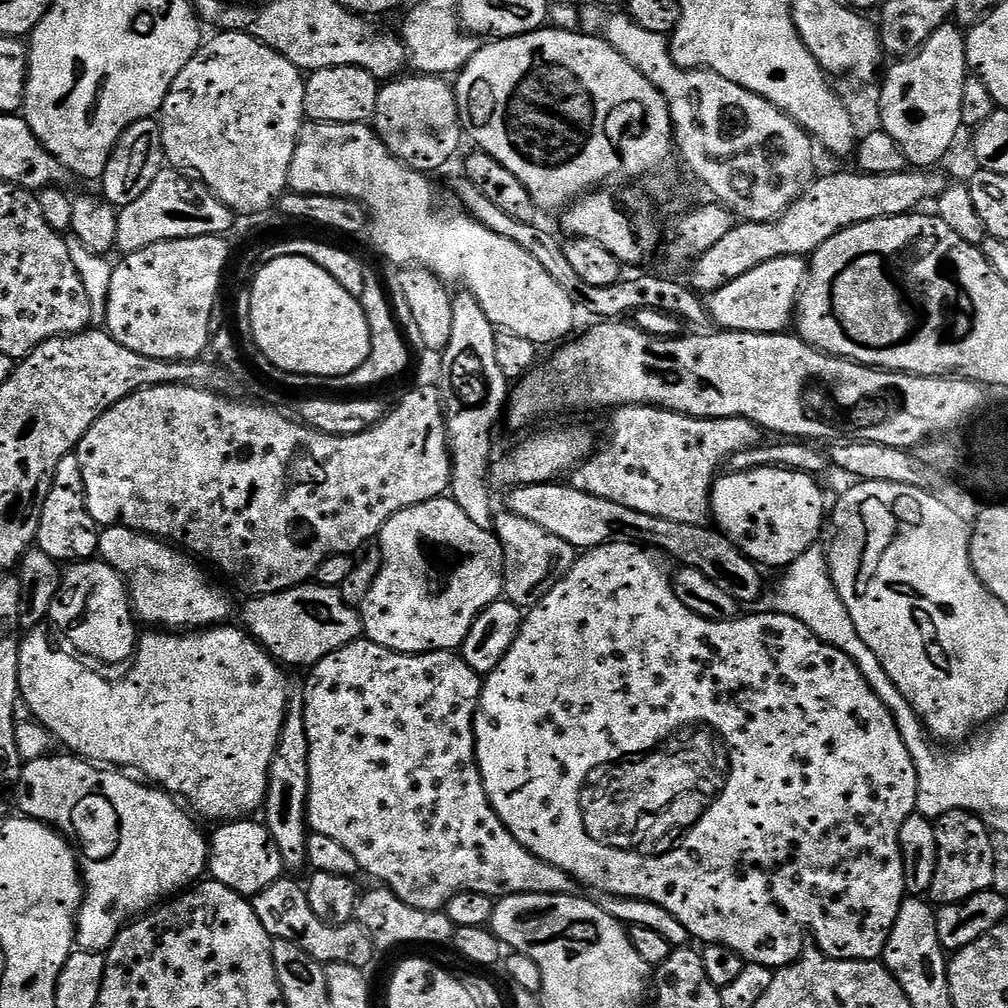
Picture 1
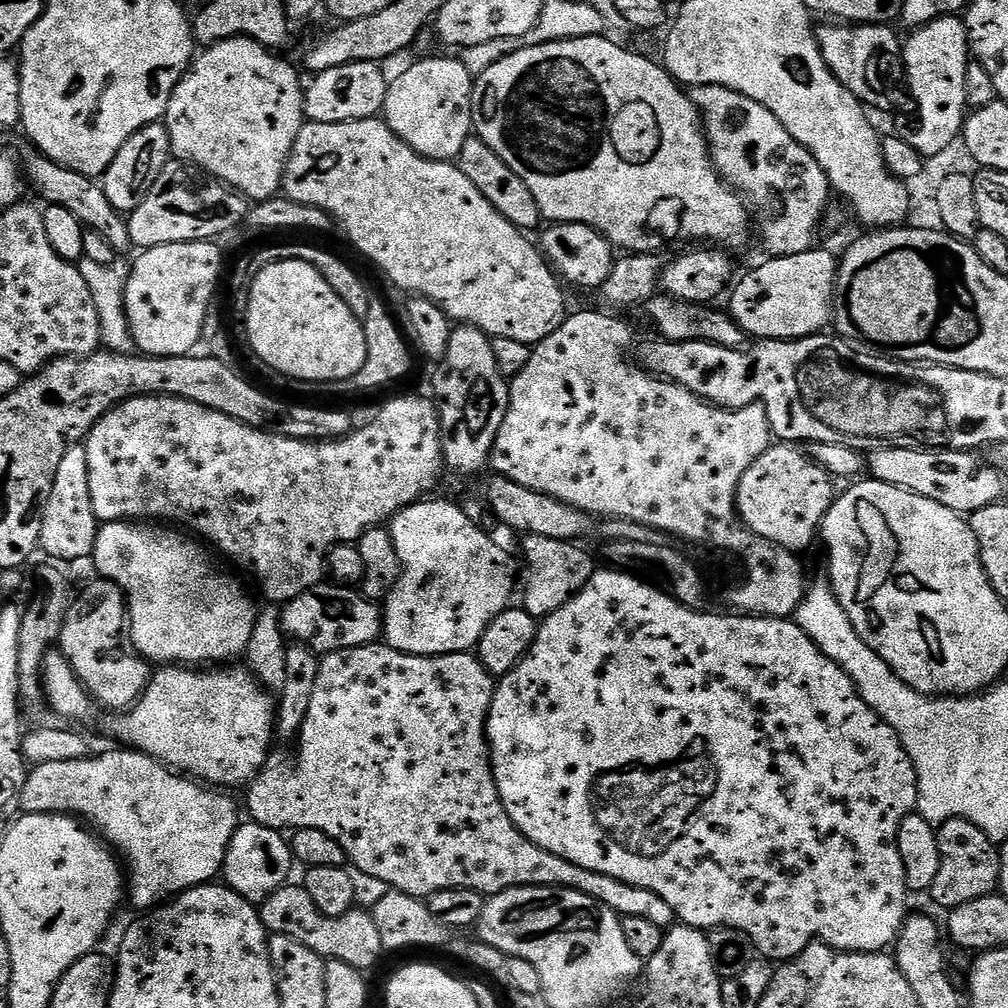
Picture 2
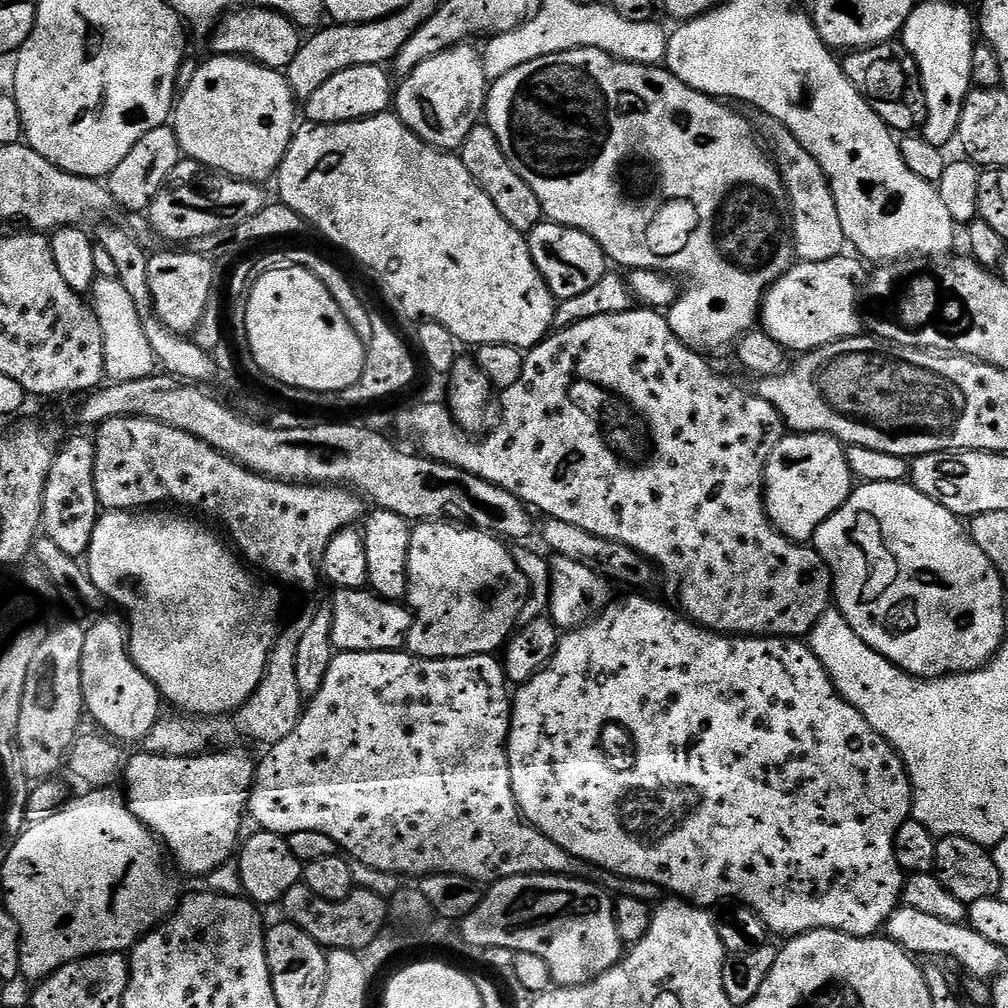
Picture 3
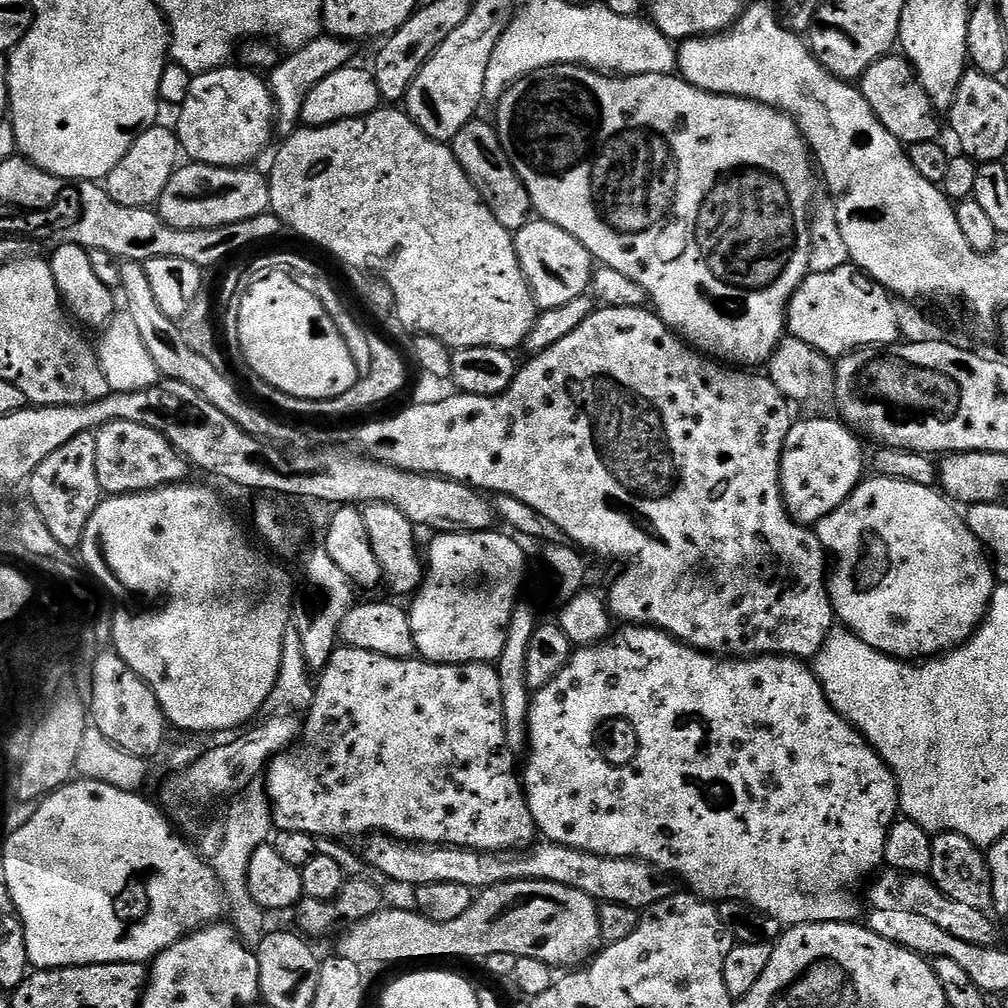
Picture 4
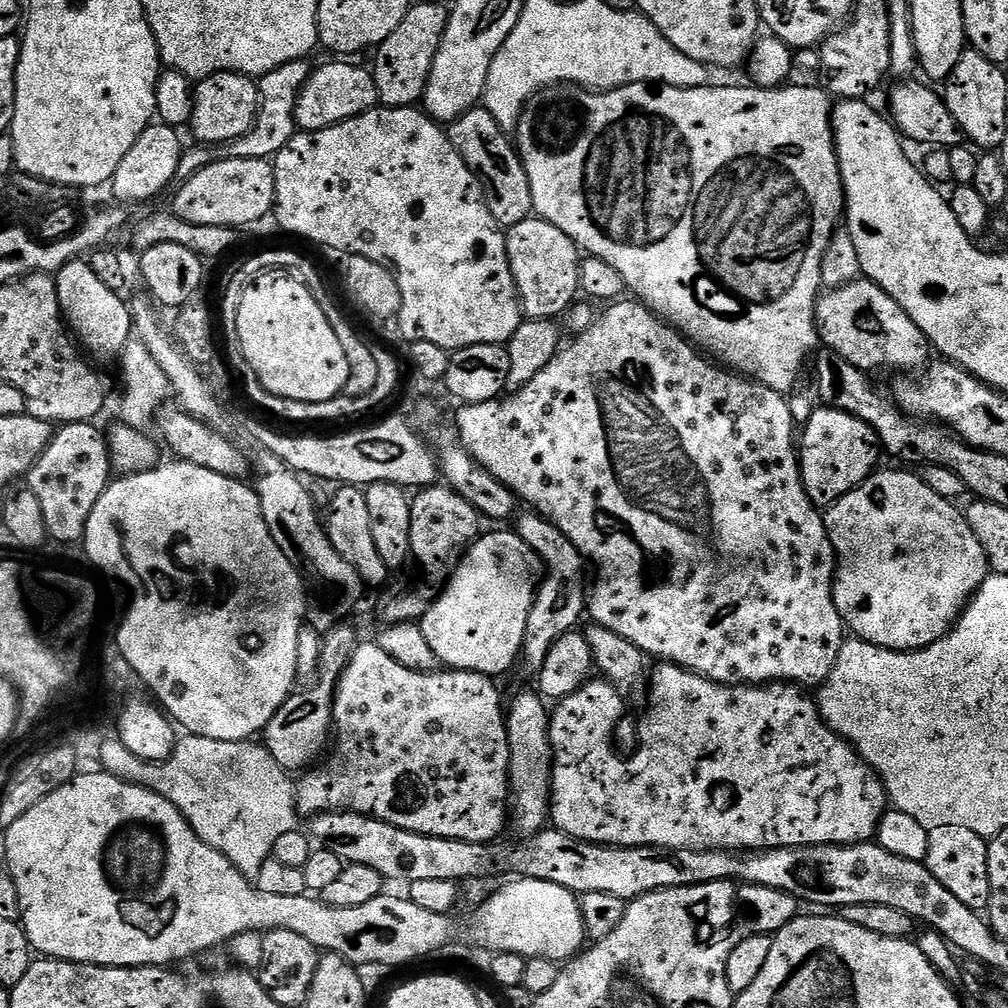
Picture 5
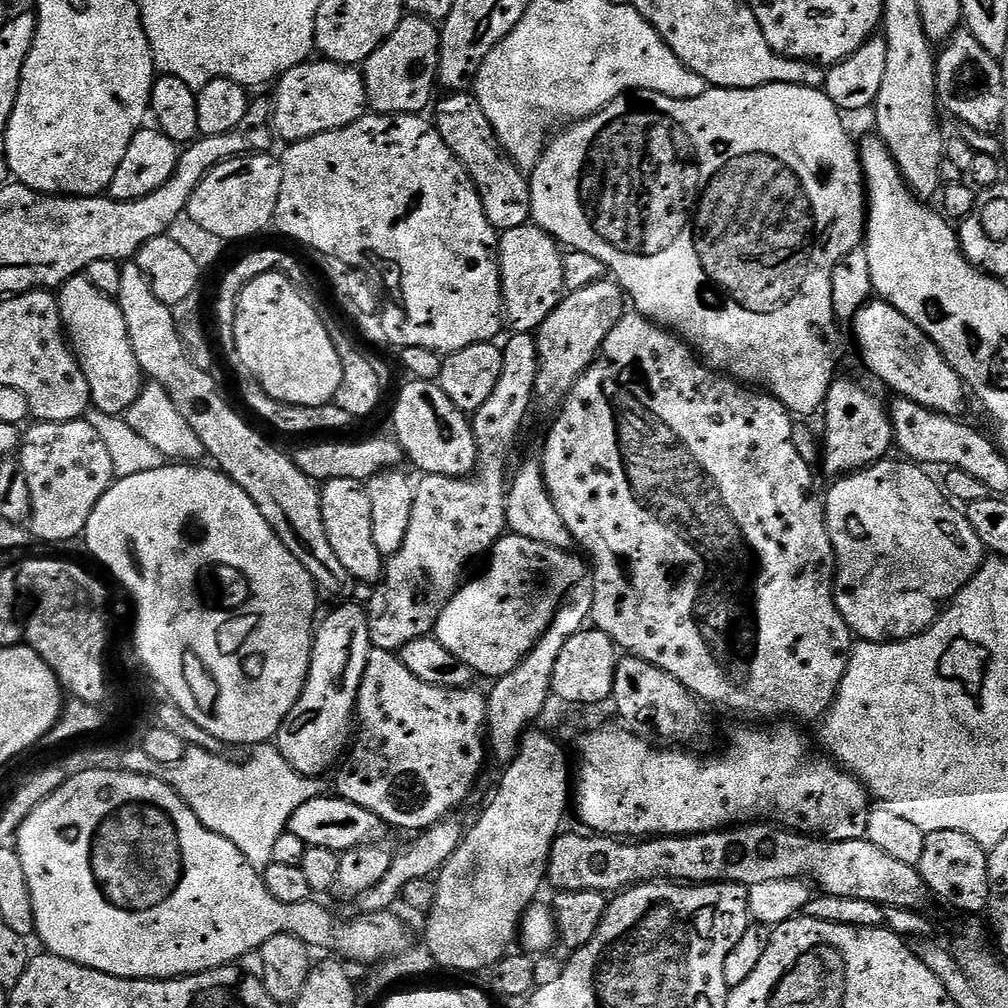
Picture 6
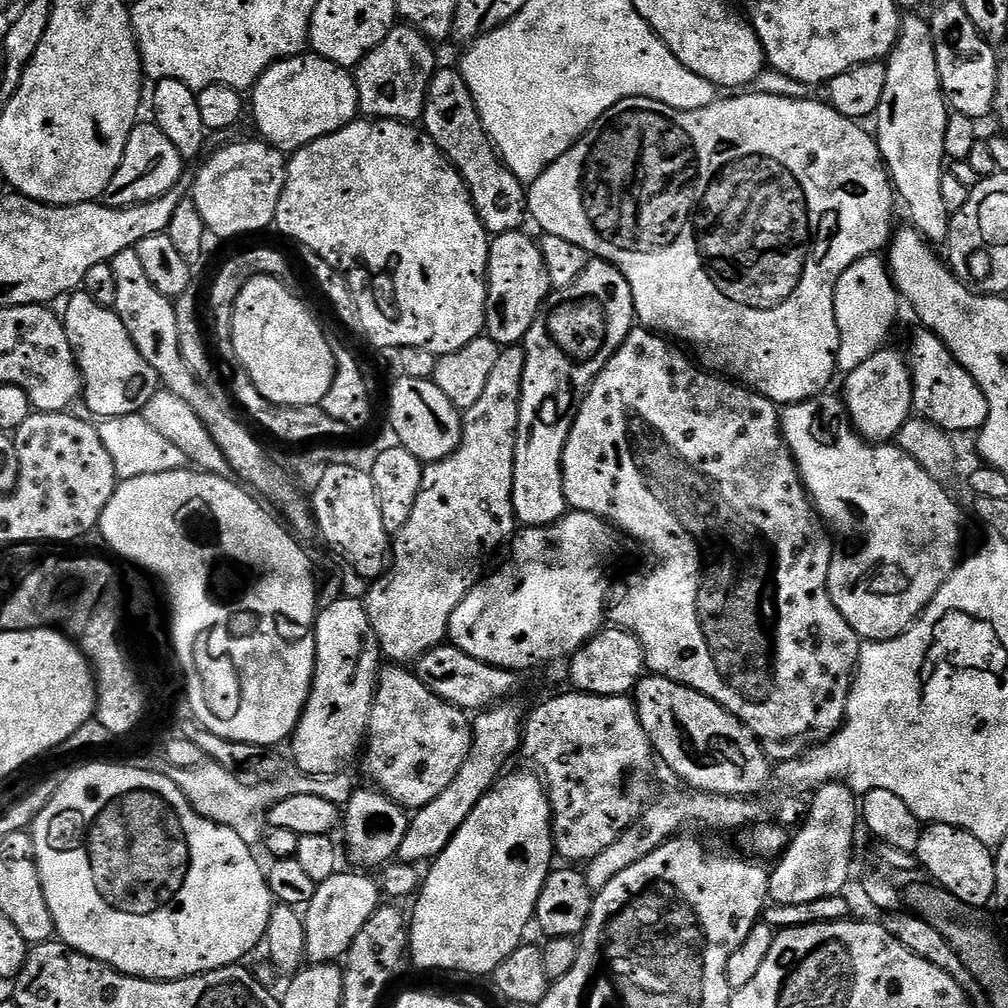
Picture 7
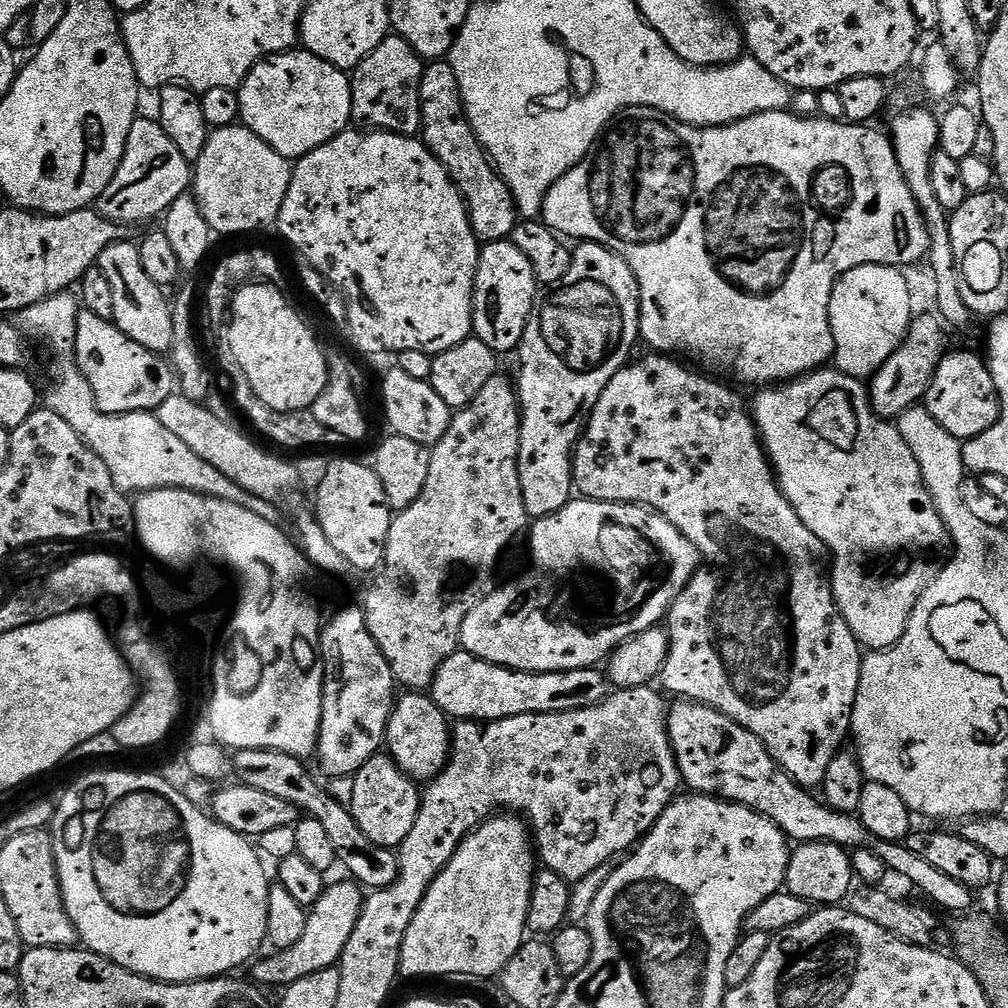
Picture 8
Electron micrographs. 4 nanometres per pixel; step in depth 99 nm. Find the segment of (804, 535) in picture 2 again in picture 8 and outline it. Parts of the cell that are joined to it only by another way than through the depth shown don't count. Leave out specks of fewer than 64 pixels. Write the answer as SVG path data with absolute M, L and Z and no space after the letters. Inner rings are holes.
M917 315L908 330L900 349L887 360L876 375L870 380L870 395L872 398L872 411L885 418L899 418L907 408L915 408L928 393L928 387L940 365L940 360L946 355L944 348L945 325L939 315Z

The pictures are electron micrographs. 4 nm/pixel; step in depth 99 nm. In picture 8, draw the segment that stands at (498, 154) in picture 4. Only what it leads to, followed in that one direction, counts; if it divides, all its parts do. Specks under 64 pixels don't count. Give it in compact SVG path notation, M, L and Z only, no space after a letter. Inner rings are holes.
M432 62L425 67L420 83L420 122L424 144L442 162L468 205L468 217L477 240L493 244L495 240L509 239L518 223L516 203L510 186L506 186L474 134L451 63Z

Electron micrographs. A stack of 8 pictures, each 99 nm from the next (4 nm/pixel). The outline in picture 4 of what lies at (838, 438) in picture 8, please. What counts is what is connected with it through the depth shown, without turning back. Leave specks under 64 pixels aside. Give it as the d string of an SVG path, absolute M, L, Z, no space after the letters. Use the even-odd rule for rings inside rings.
M873 475L871 478L861 480L860 485L848 495L848 500L842 502L828 516L823 516L819 524L815 525L814 531L824 543L829 553L836 555L836 573L830 576L830 595L832 597L832 611L838 617L845 629L851 630L859 636L862 642L866 642L871 648L877 648L879 652L887 656L897 657L905 662L913 658L935 658L953 648L966 644L984 622L988 610L992 606L992 593L998 587L993 561L986 551L985 545L972 533L967 519L955 512L953 501L947 495L941 494L935 487L915 484L912 481L900 480L898 477Z

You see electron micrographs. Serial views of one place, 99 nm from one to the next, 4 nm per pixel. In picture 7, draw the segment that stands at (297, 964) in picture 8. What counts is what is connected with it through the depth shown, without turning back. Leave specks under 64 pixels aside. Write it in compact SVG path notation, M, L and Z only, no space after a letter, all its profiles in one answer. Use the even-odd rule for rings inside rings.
M337 870L326 882L316 885L314 898L303 909L304 933L306 934L305 957L313 964L331 964L347 956L348 947L358 938L358 930L370 922L370 918L381 907L382 893L377 881L368 876L359 876L356 872L344 873L344 870Z

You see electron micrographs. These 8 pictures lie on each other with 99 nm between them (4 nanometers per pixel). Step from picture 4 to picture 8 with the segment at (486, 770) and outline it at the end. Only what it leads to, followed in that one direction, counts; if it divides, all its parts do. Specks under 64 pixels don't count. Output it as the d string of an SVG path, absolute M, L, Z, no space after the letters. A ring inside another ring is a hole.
M420 690L405 691L392 706L386 741L387 755L413 780L431 782L448 765L451 750L452 728L449 717L432 701L431 695Z

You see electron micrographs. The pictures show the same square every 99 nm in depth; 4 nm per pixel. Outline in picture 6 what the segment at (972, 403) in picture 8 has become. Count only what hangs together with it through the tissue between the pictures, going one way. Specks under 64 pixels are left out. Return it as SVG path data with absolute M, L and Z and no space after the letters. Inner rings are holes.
M879 298L869 299L857 309L850 325L856 331L856 340L860 343L865 362L893 388L896 396L906 396L948 416L961 415L966 393L964 379L952 369L952 364L940 353L940 347L893 304Z

